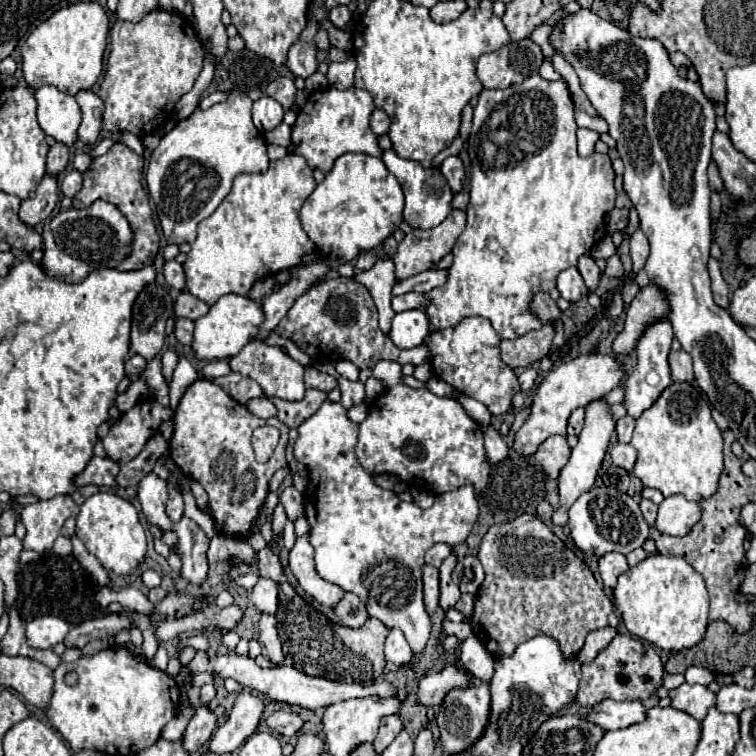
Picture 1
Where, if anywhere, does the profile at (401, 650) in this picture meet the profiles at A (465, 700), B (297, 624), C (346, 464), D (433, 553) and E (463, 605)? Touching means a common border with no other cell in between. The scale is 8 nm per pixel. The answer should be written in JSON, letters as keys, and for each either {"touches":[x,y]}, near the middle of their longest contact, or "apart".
{"A":"apart","B":{"touches":[384,646]},"C":{"touches":[405,638]},"D":"apart","E":"apart"}

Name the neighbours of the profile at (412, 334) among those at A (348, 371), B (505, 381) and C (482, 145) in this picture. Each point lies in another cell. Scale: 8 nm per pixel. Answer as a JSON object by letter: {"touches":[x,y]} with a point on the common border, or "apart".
{"A":"apart","B":{"touches":[427,335]},"C":{"touches":[428,319]}}

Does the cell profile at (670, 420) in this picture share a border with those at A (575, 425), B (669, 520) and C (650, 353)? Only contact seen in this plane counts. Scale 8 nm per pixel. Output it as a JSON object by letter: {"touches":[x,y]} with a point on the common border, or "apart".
{"A":"apart","B":{"touches":[683,496]},"C":{"touches":[654,402]}}

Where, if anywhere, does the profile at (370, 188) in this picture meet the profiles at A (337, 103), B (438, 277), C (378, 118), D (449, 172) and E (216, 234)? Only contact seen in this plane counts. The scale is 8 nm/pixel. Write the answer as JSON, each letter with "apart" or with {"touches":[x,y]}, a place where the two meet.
{"A":{"touches":[351,152]},"B":"apart","C":"apart","D":"apart","E":{"touches":[300,220]}}

